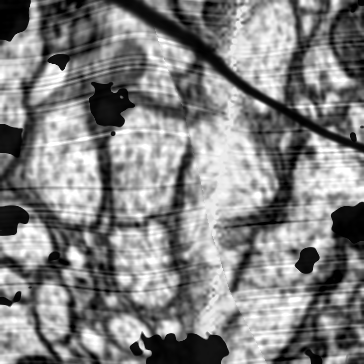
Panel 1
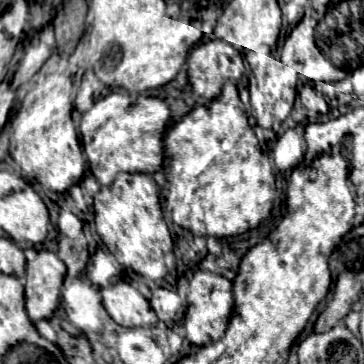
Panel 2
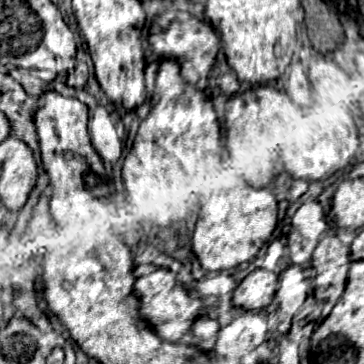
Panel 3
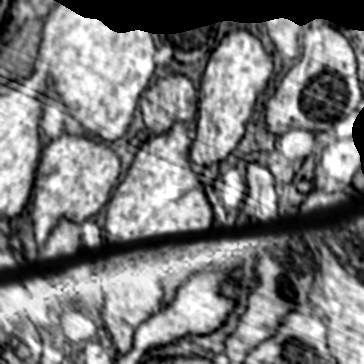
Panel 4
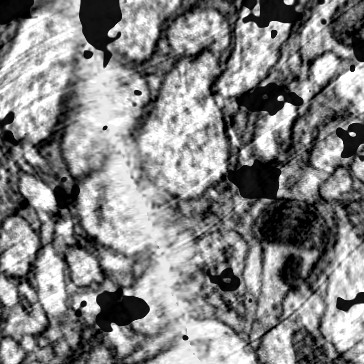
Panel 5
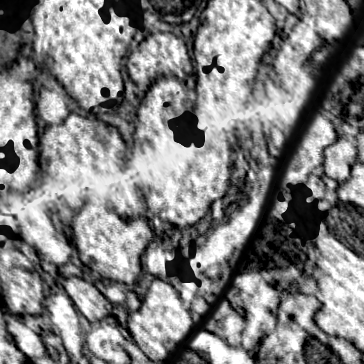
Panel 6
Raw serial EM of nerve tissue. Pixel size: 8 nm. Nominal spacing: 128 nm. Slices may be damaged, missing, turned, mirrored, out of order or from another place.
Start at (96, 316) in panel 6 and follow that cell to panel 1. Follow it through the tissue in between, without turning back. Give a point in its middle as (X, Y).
(130, 332)

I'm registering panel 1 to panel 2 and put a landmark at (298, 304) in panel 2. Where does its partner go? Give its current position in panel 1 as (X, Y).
(301, 281)

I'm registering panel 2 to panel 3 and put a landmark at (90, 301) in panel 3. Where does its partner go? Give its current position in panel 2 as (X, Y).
(265, 306)

